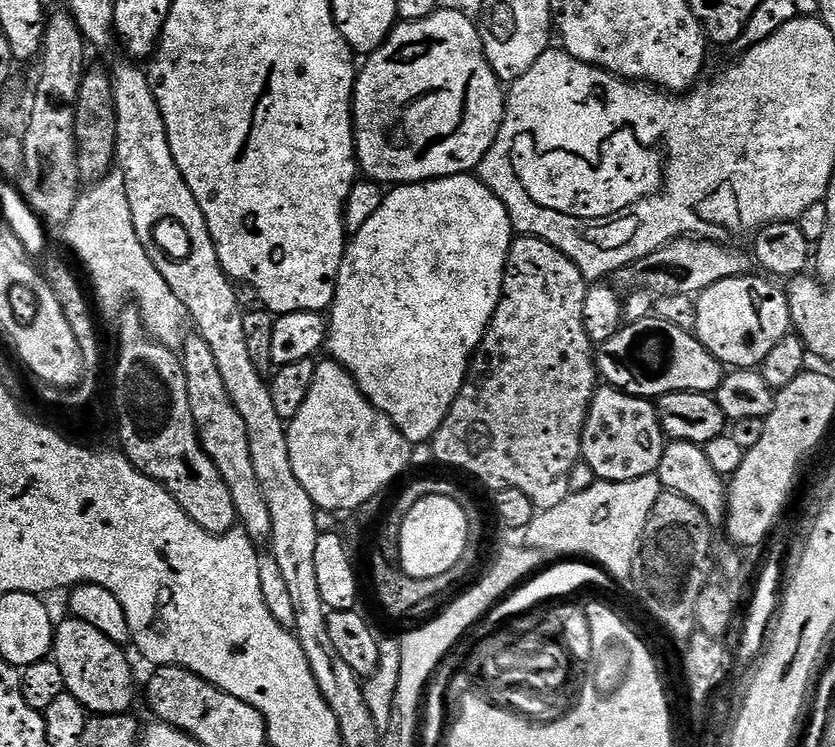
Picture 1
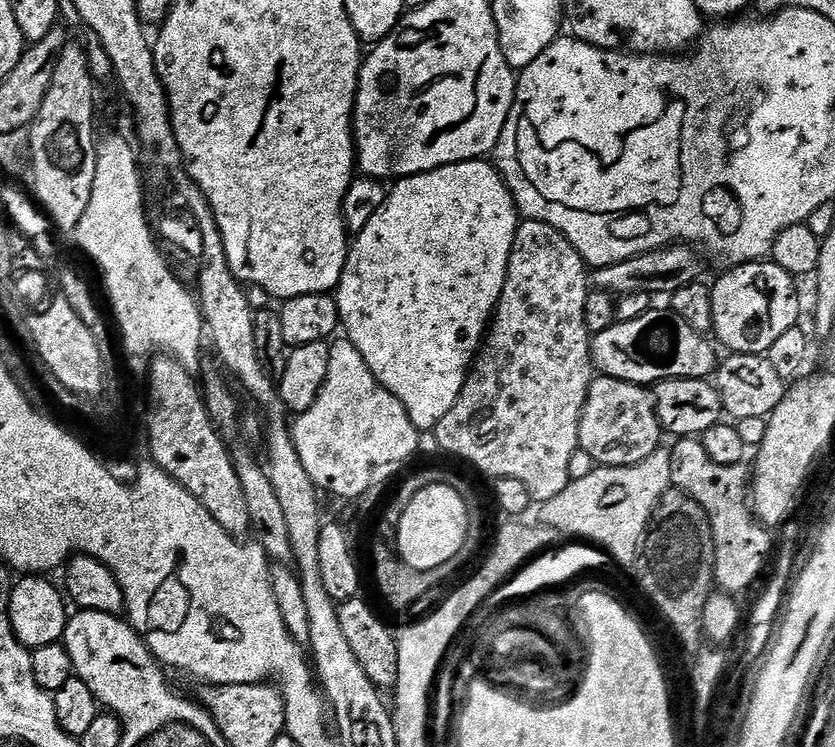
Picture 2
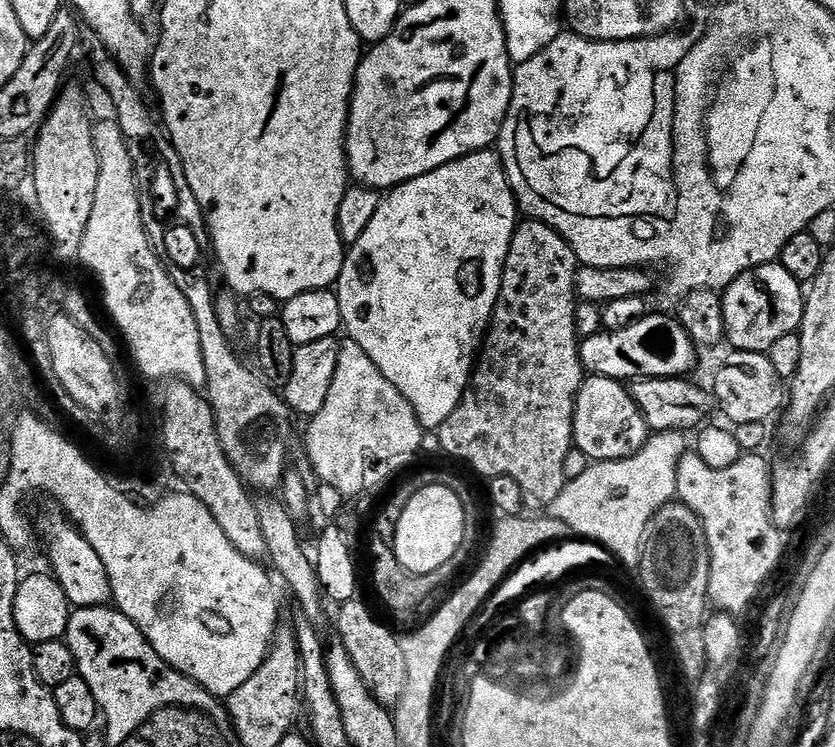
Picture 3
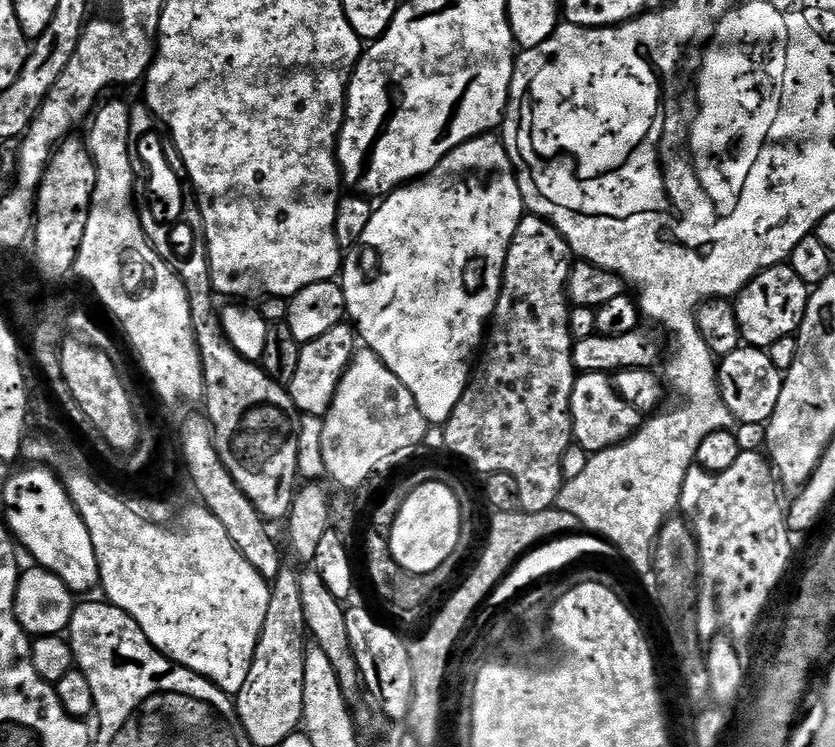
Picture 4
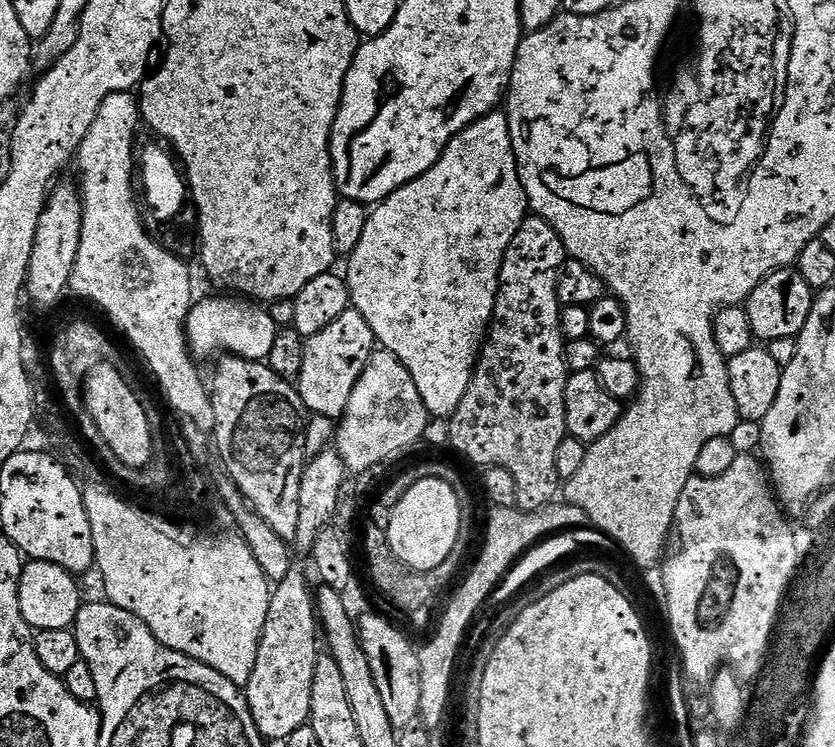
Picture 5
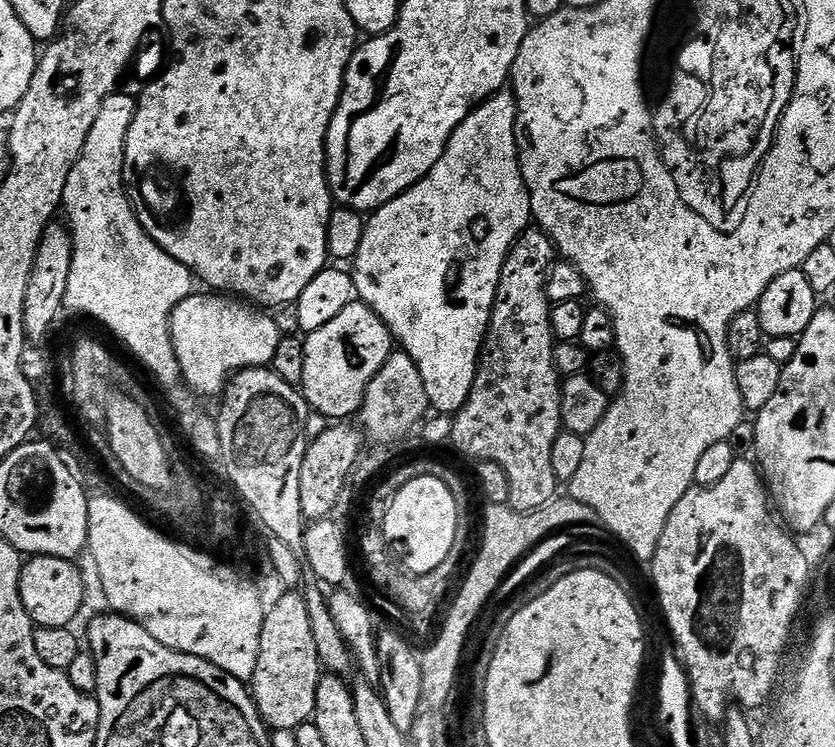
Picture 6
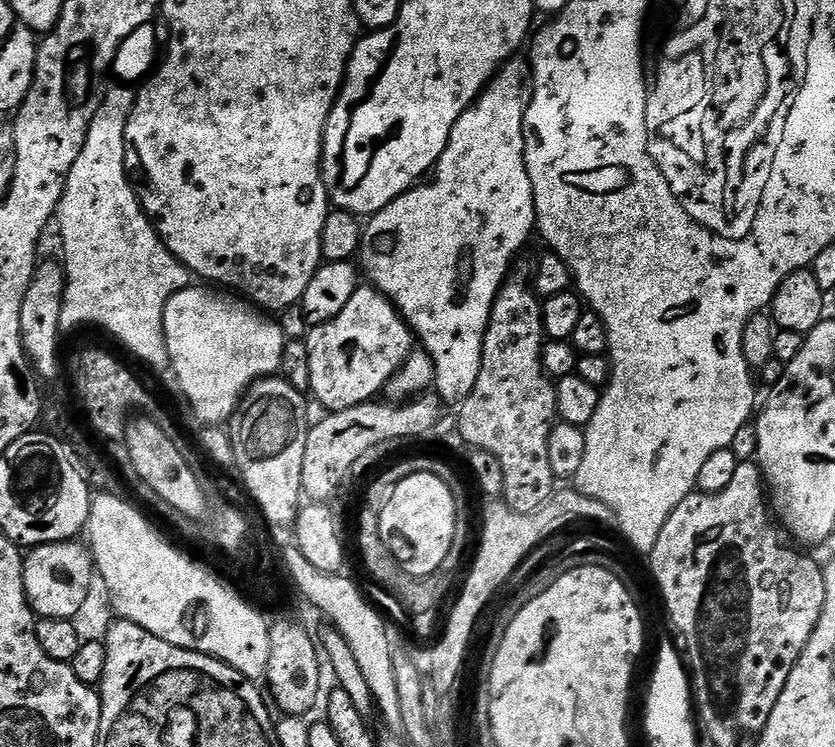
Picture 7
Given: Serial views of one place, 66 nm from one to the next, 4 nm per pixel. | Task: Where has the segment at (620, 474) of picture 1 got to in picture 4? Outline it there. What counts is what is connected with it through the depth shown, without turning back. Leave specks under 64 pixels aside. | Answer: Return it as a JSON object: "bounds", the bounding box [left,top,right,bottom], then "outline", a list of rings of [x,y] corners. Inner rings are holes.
{"bounds":[570,372,641,452],"outline":[[[581,372],[574,382],[574,394],[570,398],[572,411],[572,438],[589,452],[601,452],[610,446],[618,446],[640,429],[641,412],[630,406],[615,389],[613,377],[607,372]]]}

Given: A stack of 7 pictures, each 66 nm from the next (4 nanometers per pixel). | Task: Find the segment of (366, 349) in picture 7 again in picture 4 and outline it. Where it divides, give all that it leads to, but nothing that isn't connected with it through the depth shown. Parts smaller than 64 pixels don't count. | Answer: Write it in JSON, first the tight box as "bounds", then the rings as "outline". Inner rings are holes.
{"bounds":[286,322,358,417],"outline":[[[348,322],[334,326],[334,330],[322,334],[322,338],[314,338],[314,342],[301,347],[298,370],[286,386],[294,398],[294,406],[301,414],[321,417],[326,415],[356,351],[358,351],[358,337],[355,328]]]}

